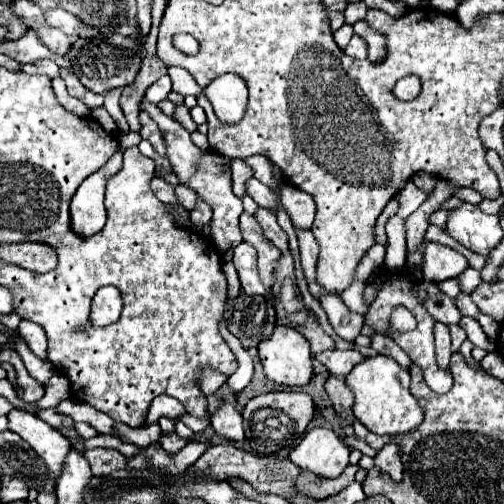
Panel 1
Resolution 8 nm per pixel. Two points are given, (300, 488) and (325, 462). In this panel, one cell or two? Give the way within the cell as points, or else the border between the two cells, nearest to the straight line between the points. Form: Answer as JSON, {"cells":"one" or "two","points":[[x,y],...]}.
{"cells":"two","points":[[302,471],[310,472],[323,478],[333,479],[338,478],[350,464]]}

